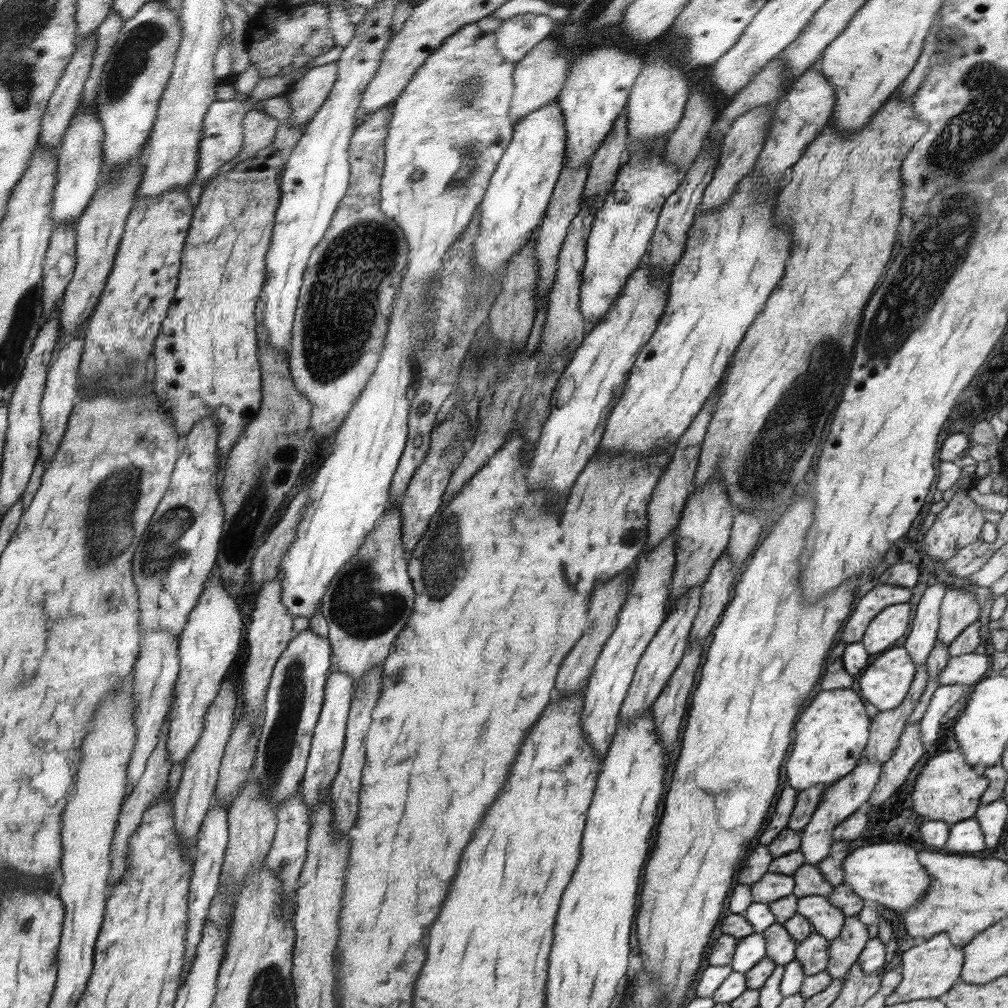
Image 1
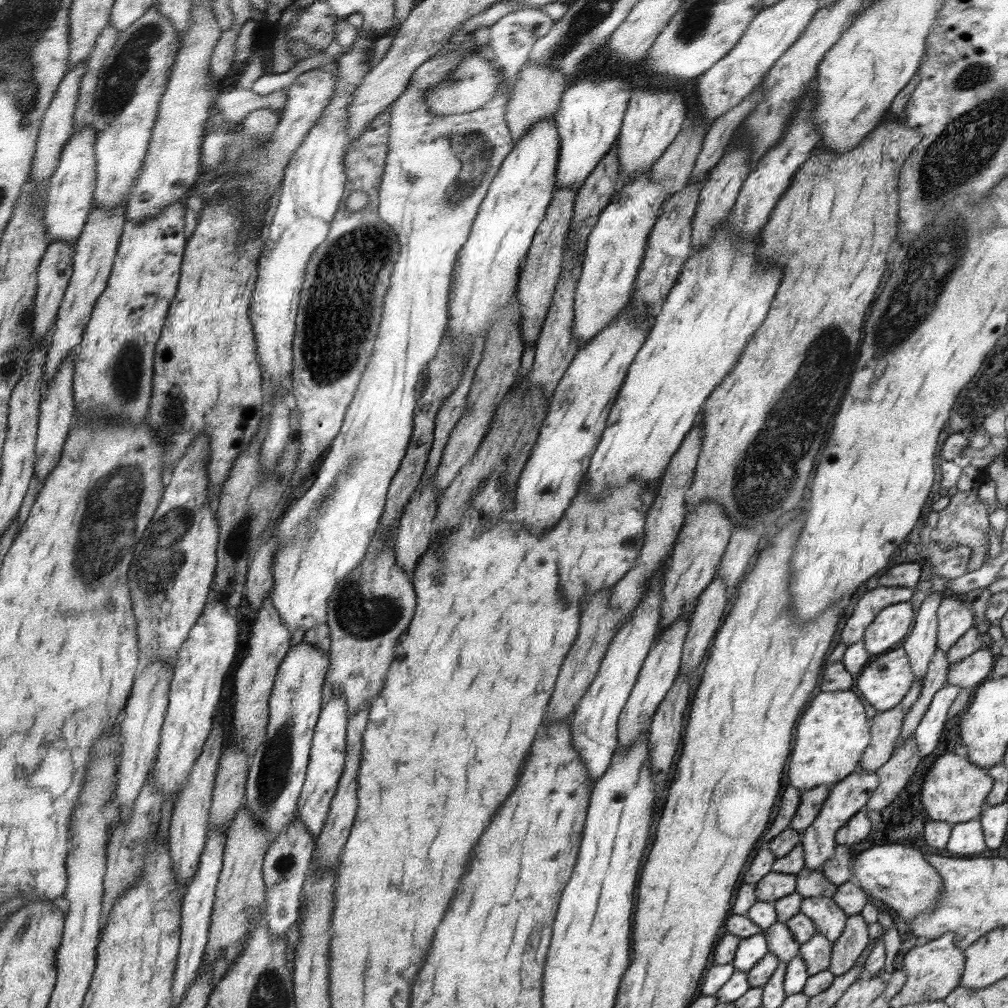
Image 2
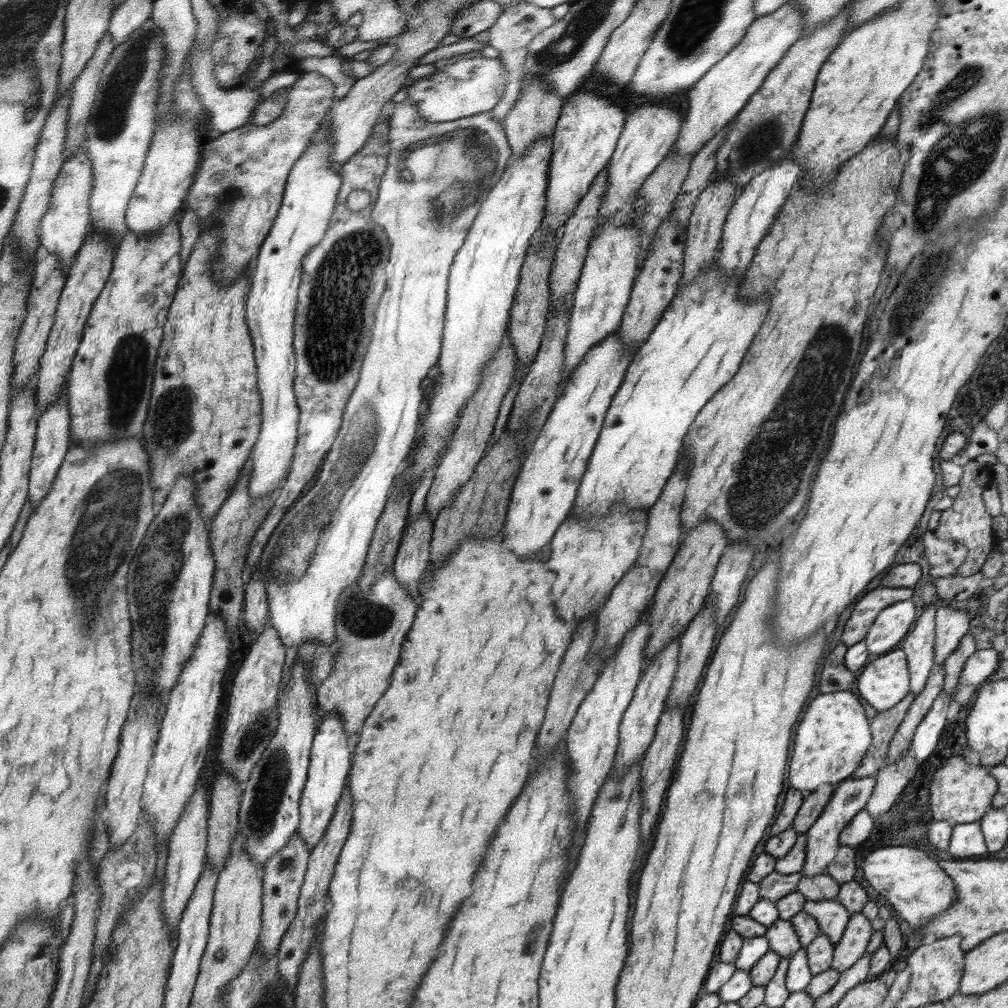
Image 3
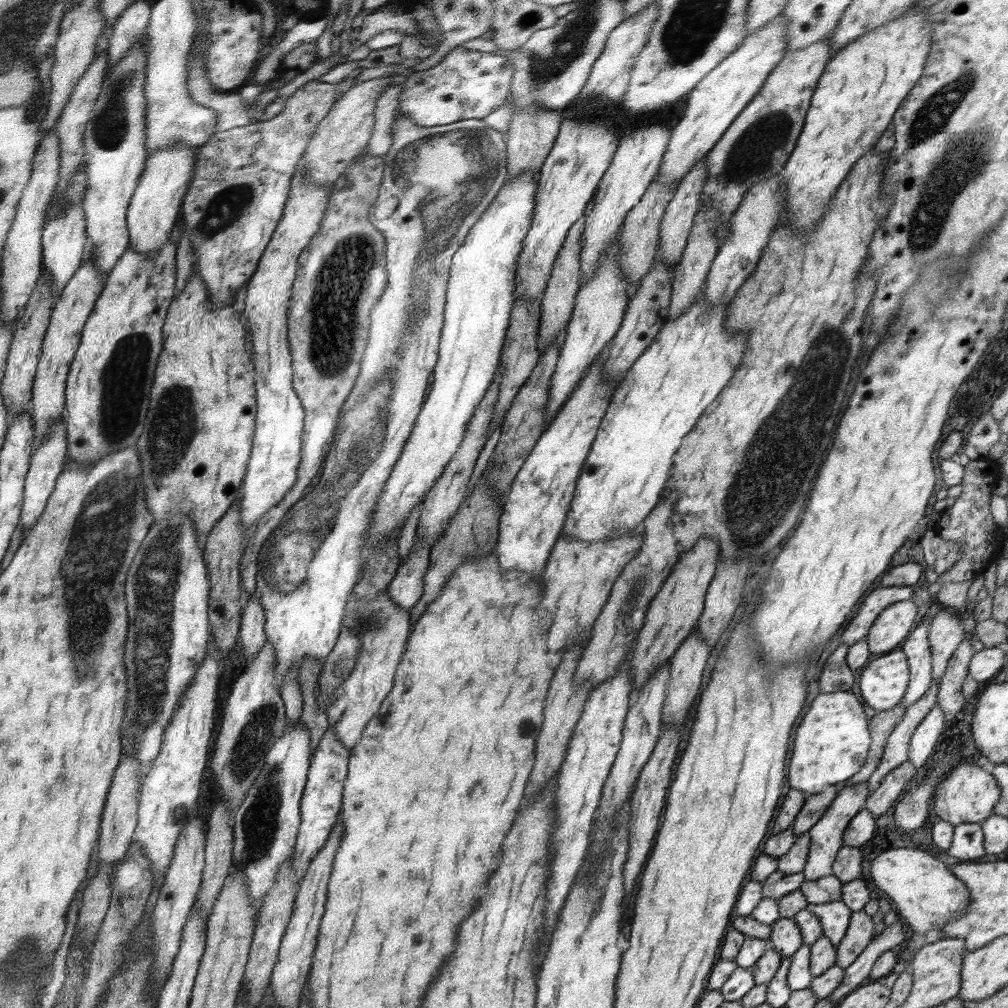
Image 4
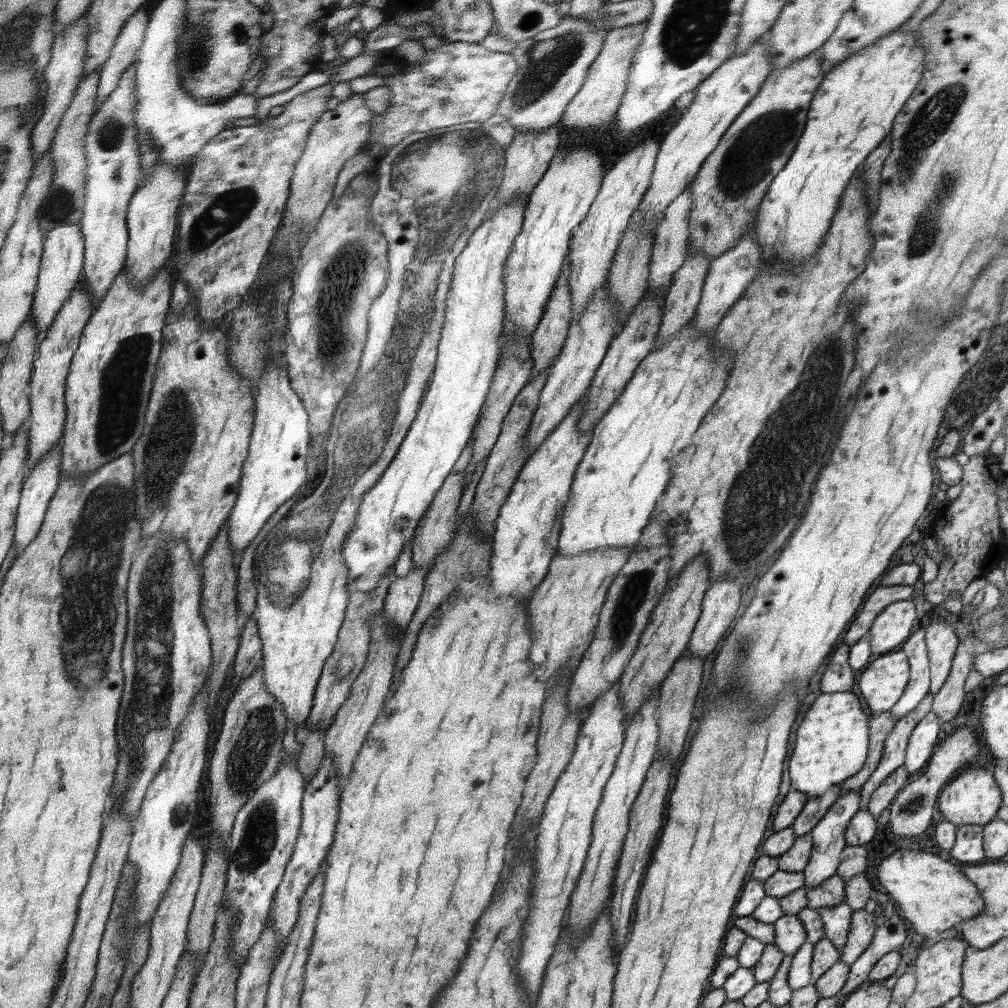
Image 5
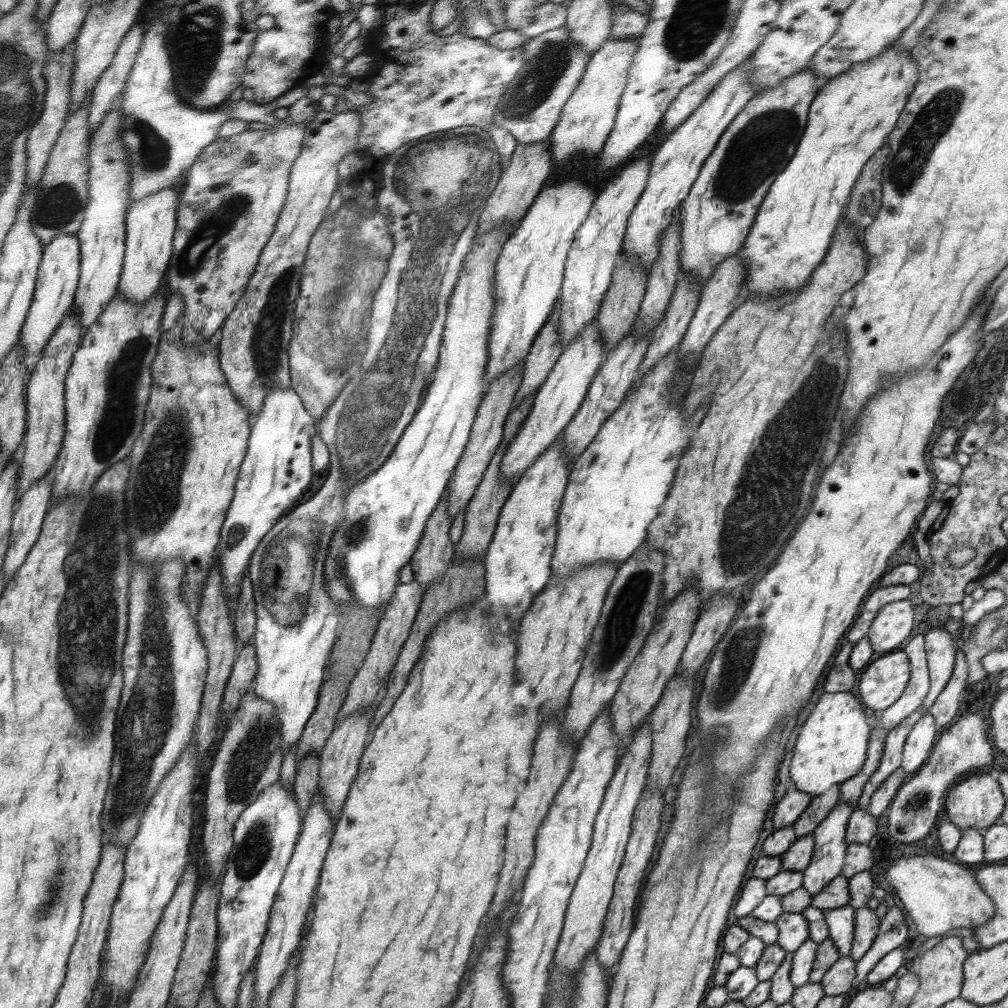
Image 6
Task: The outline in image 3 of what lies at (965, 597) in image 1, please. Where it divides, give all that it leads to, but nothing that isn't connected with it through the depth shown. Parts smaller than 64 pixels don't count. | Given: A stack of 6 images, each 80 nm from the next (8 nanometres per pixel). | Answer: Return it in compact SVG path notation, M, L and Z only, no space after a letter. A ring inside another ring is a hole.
M948 604L935 614L935 664L943 662L956 650L963 636L969 633L972 613L964 606Z

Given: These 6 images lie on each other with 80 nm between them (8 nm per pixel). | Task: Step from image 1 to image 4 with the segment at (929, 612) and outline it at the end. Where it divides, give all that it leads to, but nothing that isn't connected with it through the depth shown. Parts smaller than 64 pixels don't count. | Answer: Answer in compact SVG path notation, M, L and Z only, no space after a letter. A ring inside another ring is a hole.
M930 619L921 621L899 646L905 652L909 664L908 689L904 699L900 701L904 710L914 706L933 684L933 666L928 636L930 623Z

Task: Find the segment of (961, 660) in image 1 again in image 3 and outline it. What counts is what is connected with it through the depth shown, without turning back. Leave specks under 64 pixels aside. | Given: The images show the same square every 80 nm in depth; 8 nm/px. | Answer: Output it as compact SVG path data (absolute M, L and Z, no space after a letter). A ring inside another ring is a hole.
M994 647L977 650L962 667L960 685L983 685L994 674L999 662L998 651Z

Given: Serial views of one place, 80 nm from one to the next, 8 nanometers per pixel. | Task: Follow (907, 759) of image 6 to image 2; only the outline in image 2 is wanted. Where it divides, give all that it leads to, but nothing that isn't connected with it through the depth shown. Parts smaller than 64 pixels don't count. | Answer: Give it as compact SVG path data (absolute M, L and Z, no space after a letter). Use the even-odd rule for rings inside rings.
M947 684L936 692L920 725L913 732L914 742L918 744L921 759L927 757L938 746L942 730L947 722L948 712L960 693L962 693L962 688L952 684Z

